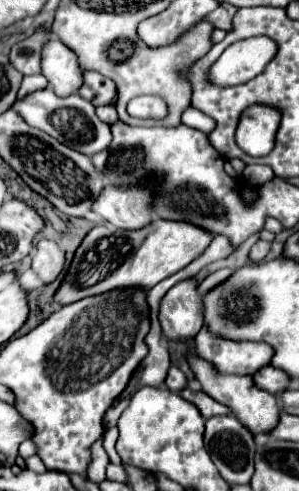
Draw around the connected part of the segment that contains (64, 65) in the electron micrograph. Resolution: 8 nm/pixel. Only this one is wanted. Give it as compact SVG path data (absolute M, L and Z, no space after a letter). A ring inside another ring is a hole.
M53 37L43 47L43 75L49 81L49 87L59 97L75 95L79 87L83 85L83 71L79 67L77 55L71 53L71 49L61 43L57 37Z

